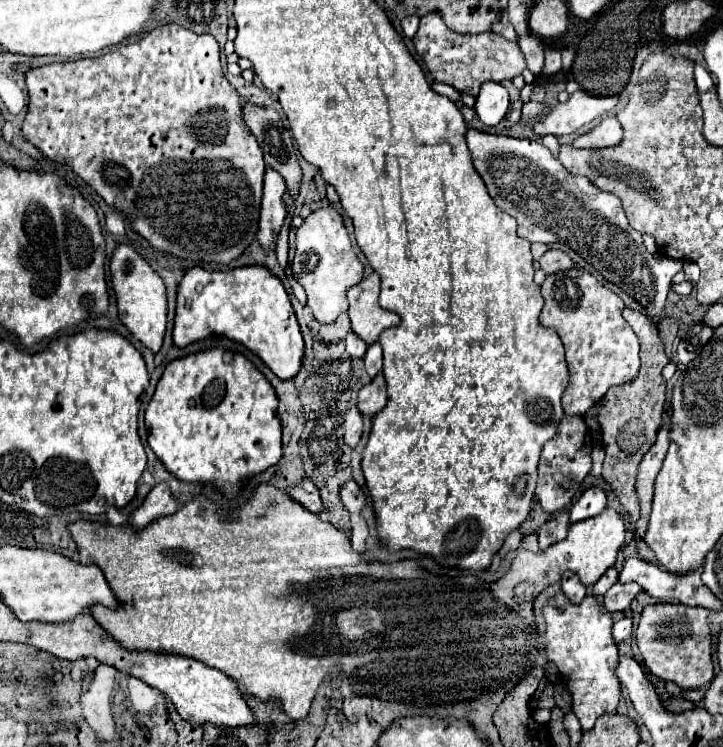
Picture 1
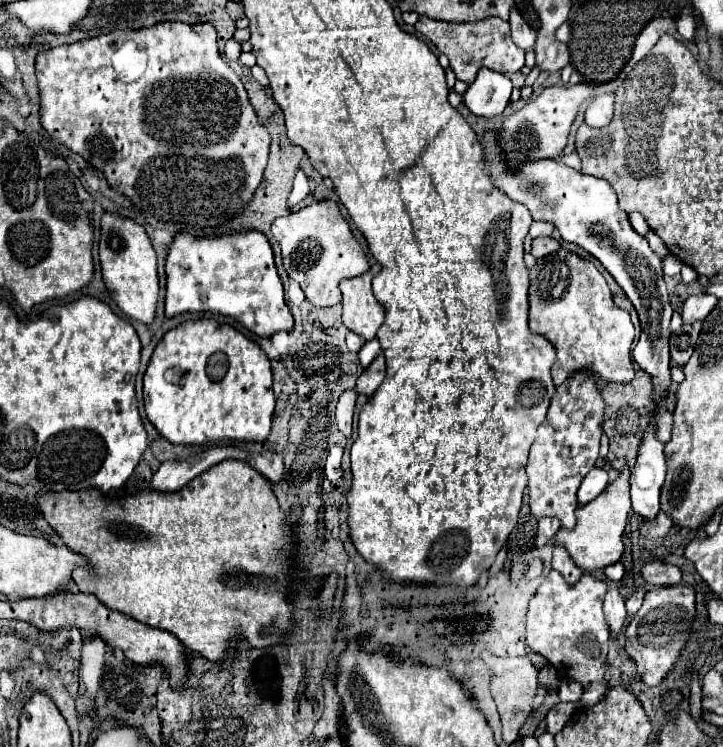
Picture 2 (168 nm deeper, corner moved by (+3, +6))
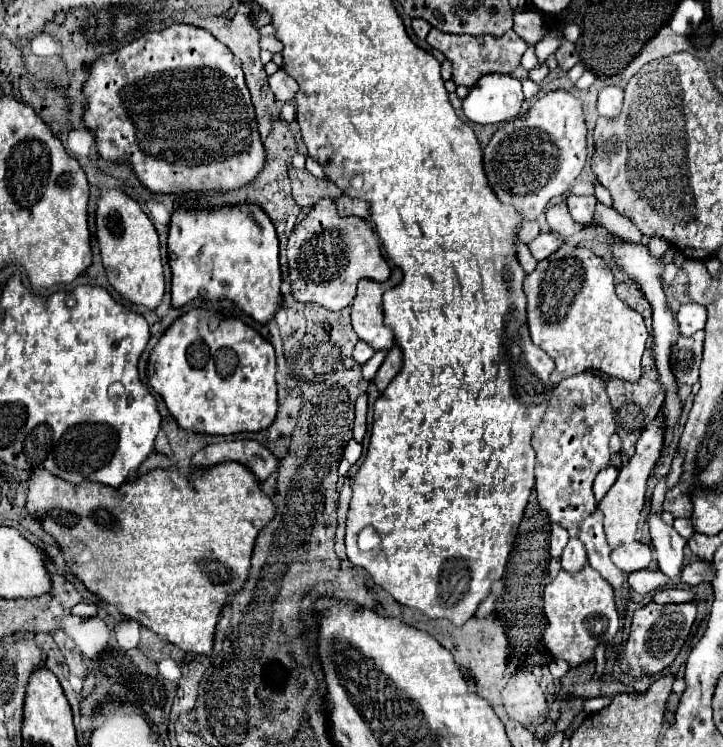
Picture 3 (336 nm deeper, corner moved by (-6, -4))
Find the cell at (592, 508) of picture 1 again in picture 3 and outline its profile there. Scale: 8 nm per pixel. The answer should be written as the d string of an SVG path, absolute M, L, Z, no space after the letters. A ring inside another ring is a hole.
M611 465L605 467L605 469L597 475L597 479L595 479L595 483L593 483L593 493L595 493L595 501L597 501L597 503L599 503L599 501L605 497L605 493L613 487L617 475L619 475L619 471L617 471L615 467L611 467Z

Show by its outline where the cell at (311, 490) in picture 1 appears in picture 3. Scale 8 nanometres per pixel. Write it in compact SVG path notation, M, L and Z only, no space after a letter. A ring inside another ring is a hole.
M237 439L237 441L223 441L223 443L207 445L205 449L193 455L191 467L209 469L225 461L237 461L245 465L247 469L255 473L259 481L265 481L279 467L279 459L269 449L265 449L263 445L251 439Z

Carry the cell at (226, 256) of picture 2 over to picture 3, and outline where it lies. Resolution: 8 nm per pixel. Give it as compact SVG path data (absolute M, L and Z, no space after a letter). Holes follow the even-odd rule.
M253 205L215 211L175 211L169 225L169 265L173 273L173 307L181 309L205 289L211 299L231 299L259 325L275 319L283 307L279 241L273 223Z

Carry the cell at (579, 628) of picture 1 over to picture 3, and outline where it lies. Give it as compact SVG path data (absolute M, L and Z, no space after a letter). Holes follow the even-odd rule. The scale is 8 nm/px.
M585 567L581 575L569 575L561 571L543 591L543 615L547 619L543 631L543 643L547 651L553 659L567 661L569 667L579 667L587 661L593 661L599 643L603 643L605 649L611 649L611 643L619 631L613 589L591 567Z

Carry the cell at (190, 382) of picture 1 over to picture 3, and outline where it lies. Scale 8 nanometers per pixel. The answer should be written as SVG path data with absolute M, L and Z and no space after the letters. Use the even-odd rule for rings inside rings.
M189 311L179 317L163 333L147 363L149 385L163 399L169 415L183 431L201 435L237 435L267 429L277 415L275 373L277 365L273 345L257 331L235 319L223 319L217 327L213 327L213 315L199 315L199 311Z

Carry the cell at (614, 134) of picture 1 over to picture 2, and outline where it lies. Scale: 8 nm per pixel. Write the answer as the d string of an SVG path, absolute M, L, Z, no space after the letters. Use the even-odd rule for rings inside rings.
M604 93L594 97L586 109L586 123L590 127L608 125L612 119L612 105L614 105L614 93Z

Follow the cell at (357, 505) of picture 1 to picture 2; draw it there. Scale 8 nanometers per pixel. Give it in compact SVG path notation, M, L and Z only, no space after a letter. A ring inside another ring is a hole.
M334 445L328 453L328 459L326 459L326 477L332 485L338 485L342 479L342 467L340 467L342 453L344 453L344 449L340 445Z

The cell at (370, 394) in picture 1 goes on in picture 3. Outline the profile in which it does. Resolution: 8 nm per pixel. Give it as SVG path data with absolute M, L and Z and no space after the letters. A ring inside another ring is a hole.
M393 347L387 353L383 365L379 367L379 371L377 371L375 379L373 379L375 387L379 389L379 393L383 393L387 389L387 385L393 381L393 377L399 373L399 369L401 369L401 351L397 347Z

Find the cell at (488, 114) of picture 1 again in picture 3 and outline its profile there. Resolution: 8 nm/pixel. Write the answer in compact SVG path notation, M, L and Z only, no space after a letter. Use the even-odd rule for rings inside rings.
M485 75L463 99L463 113L469 121L489 125L517 117L523 105L521 81L511 75Z

